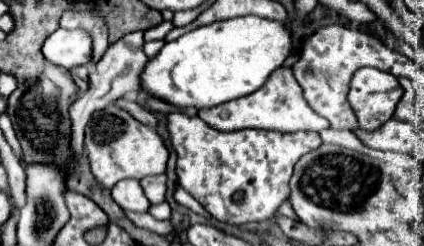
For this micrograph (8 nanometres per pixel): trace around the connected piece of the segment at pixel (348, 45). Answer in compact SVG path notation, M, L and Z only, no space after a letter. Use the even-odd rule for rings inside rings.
M328 25L328 27L322 27L304 39L304 43L298 51L298 61L292 65L294 79L302 87L306 103L318 115L328 119L332 129L352 131L352 133L360 131L358 121L352 113L352 107L346 101L348 81L358 67L376 67L376 69L392 73L396 77L404 77L404 55L390 51L372 35L352 31L344 25ZM308 67L312 69L312 75L306 75Z

